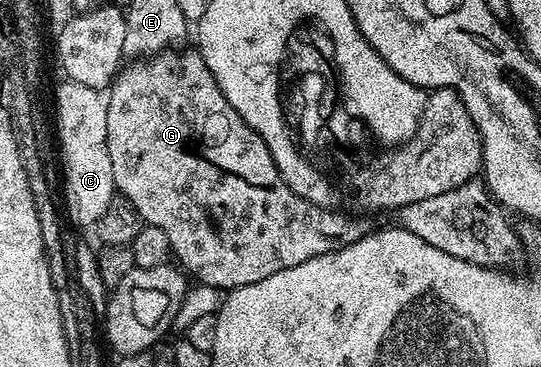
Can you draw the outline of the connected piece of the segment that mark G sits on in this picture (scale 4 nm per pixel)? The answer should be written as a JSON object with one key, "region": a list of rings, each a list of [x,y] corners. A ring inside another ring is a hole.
{"region":[[[198,50],[178,51],[160,53],[144,58],[142,61],[132,62],[128,71],[126,68],[115,76],[115,81],[111,84],[109,94],[106,96],[105,137],[109,149],[109,162],[113,165],[116,192],[131,202],[133,209],[137,209],[140,220],[146,226],[161,229],[169,236],[169,245],[174,258],[176,260],[179,258],[178,266],[192,280],[210,287],[217,287],[220,292],[226,293],[241,285],[253,285],[253,281],[265,281],[265,277],[273,277],[273,273],[281,273],[281,269],[293,269],[293,265],[301,265],[301,261],[309,261],[313,257],[321,257],[325,253],[336,251],[350,243],[356,243],[361,236],[368,234],[369,226],[367,227],[365,220],[346,219],[339,211],[326,211],[323,205],[310,203],[309,200],[295,195],[293,189],[289,189],[289,185],[281,177],[265,141],[245,123],[237,110],[233,109],[233,105],[225,101],[213,73],[209,73]]]}

